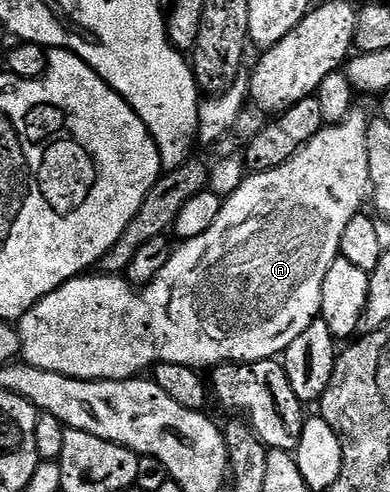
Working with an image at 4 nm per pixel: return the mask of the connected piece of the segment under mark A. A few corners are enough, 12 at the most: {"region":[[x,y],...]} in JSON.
{"region":[[368,116],[248,174],[146,287],[83,273],[22,358],[133,379],[282,356],[372,190]]}

